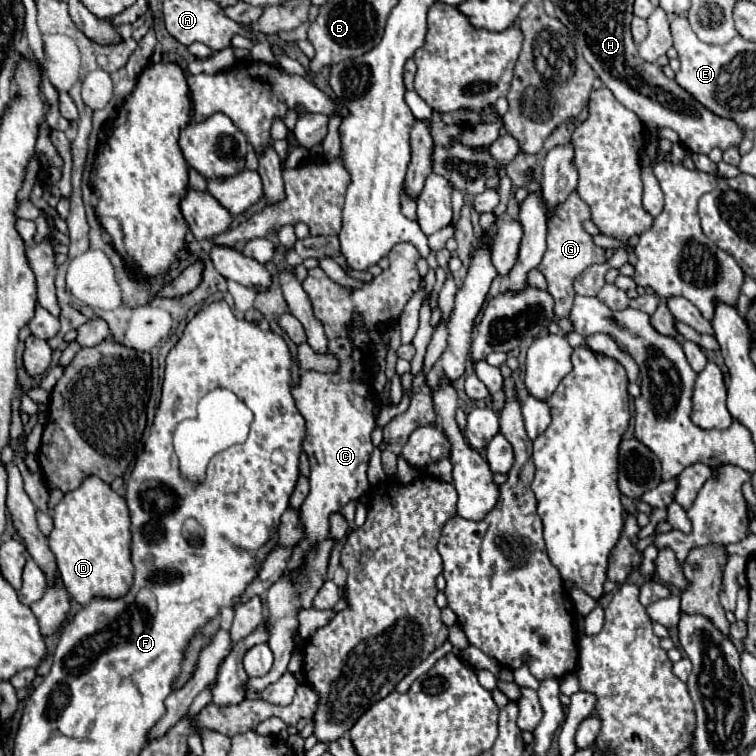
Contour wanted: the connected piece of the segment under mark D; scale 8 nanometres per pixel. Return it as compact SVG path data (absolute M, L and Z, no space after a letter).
M98 477L86 479L78 489L64 495L52 511L54 529L48 535L50 549L56 555L62 583L72 599L86 607L92 599L120 599L134 579L130 561L130 515L126 501Z

